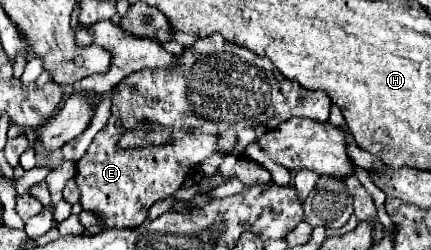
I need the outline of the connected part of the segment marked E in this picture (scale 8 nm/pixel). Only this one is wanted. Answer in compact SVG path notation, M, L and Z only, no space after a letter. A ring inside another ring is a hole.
M221 34L199 38L181 54L181 64L177 64L173 72L141 70L133 72L117 84L109 122L95 134L85 156L77 162L75 182L81 190L79 204L83 206L83 210L93 212L107 228L137 228L147 220L147 212L157 200L169 198L181 188L193 166L199 166L205 158L219 154L217 130L255 130L259 124L267 124L269 130L293 116L327 122L329 108L331 100L325 98L323 92L305 92L305 88L301 88L295 80L287 80L285 76L281 76L281 72L271 66L269 58L261 58L249 48L227 42ZM141 116L149 116L149 120L157 120L157 124L169 124L169 128L173 128L173 144L169 144L169 148L147 148L145 152L117 152L117 140L121 138L121 132L125 132L125 128L129 128L133 120L141 120Z

